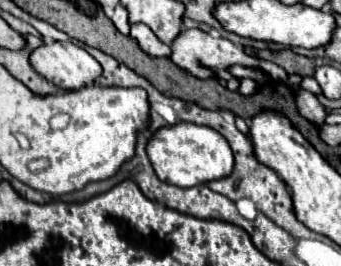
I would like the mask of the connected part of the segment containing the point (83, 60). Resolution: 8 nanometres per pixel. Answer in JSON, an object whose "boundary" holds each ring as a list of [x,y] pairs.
{"boundary":[[[53,41],[33,49],[29,63],[39,75],[65,91],[91,85],[101,73],[101,65],[71,41]]]}

